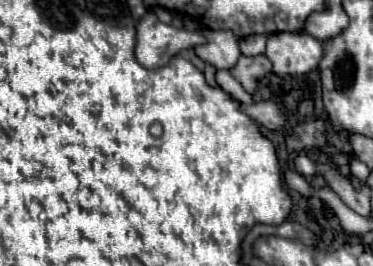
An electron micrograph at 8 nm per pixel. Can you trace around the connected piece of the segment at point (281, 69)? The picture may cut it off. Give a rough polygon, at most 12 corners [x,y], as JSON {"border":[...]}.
{"border":[[272,33],[266,57],[276,75],[318,69],[322,41],[306,33]]}

